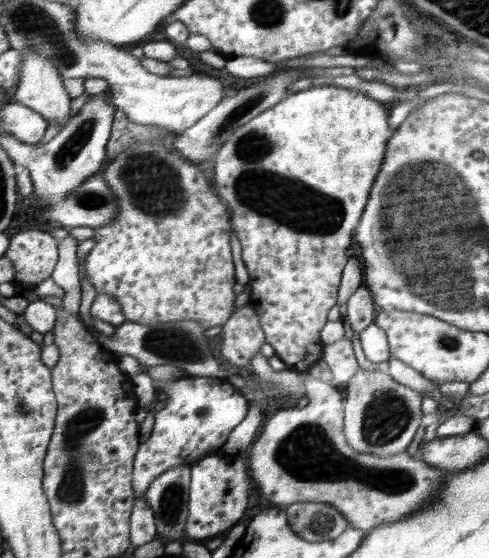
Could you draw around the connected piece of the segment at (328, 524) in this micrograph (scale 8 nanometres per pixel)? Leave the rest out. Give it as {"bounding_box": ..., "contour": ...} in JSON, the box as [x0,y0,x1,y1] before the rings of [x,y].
{"bounding_box":[284,502,348,542],"contour":[[[298,502],[284,511],[290,530],[308,542],[334,540],[348,528],[346,516],[327,502]]]}

